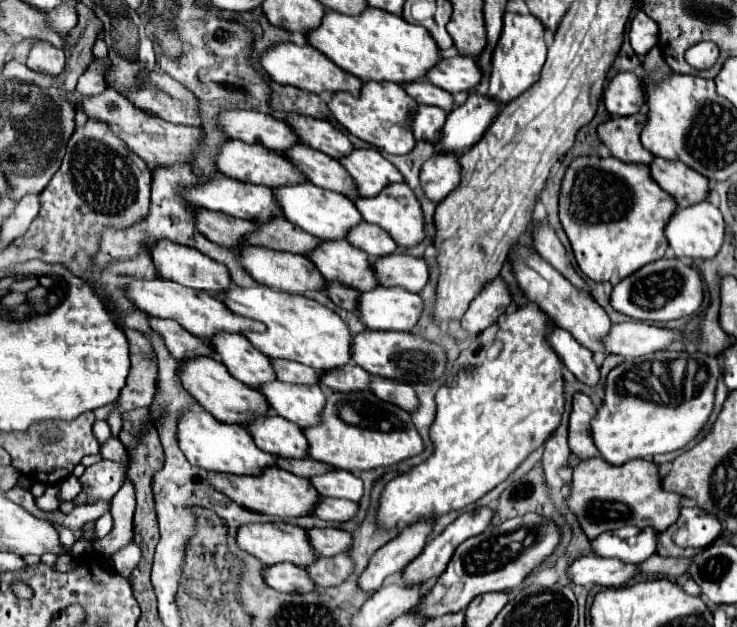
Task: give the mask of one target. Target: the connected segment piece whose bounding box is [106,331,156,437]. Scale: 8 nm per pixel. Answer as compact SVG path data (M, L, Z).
M126 331L126 337L130 343L132 371L130 371L126 387L122 389L122 393L118 397L116 409L106 419L114 437L120 435L122 413L140 409L140 407L148 407L152 403L152 397L156 391L156 363L152 359L148 339L136 331Z

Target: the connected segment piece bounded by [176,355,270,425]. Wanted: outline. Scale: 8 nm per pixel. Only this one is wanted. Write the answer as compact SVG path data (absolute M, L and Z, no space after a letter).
M202 355L202 357L180 361L176 375L178 375L182 387L198 401L198 405L202 405L202 409L206 409L218 421L246 425L252 419L256 419L258 415L268 413L268 409L270 409L268 403L264 403L264 395L260 395L258 389L252 389L252 387L244 385L242 381L234 379L232 375L228 375L226 367L212 357Z

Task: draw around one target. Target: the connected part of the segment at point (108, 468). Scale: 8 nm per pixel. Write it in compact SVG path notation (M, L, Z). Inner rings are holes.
M102 459L100 463L86 467L86 473L80 477L82 491L74 497L74 505L94 505L98 501L112 503L112 497L124 481L124 467L118 463Z

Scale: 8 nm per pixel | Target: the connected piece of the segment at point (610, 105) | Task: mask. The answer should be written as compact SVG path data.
M618 73L604 89L604 105L610 115L634 115L644 105L640 95L640 77L636 73Z

